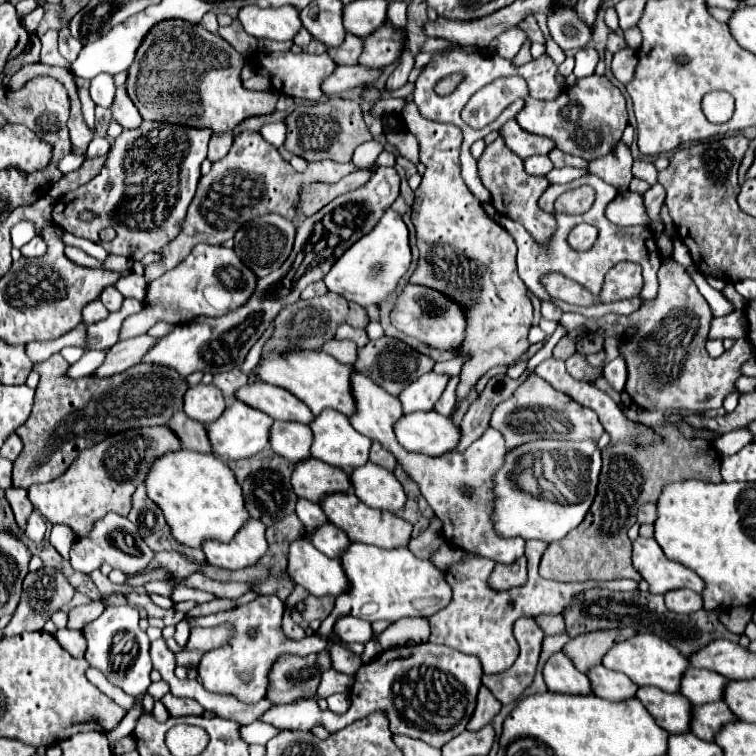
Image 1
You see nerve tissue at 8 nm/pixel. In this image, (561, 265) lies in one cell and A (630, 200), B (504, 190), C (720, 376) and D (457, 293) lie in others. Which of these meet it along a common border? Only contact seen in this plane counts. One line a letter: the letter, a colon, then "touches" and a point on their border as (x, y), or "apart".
A: touches (618, 224)
B: touches (547, 211)
C: touches (611, 313)
D: touches (516, 251)

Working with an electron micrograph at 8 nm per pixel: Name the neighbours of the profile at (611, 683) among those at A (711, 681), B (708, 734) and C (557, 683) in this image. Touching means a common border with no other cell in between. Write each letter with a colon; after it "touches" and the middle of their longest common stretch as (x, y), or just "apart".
A: apart
B: apart
C: touches (589, 682)

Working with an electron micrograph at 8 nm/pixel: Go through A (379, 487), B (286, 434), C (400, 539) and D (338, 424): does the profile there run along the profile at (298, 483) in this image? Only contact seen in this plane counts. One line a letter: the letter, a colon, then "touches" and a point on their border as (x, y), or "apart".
A: touches (349, 481)
B: touches (303, 459)
C: touches (335, 493)
D: touches (330, 464)

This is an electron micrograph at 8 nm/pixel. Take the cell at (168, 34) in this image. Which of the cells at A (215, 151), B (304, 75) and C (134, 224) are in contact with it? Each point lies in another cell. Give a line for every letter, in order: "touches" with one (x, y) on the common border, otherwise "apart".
A: touches (221, 133)
B: touches (276, 90)
C: touches (180, 124)

